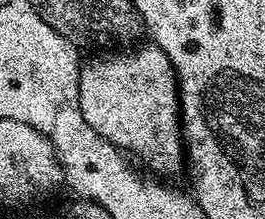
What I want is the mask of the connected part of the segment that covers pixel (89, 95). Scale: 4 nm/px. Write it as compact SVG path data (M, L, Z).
M145 43L141 49L136 48L113 52L116 53L113 57L96 57L81 68L78 99L82 119L86 119L102 139L129 154L137 153L153 169L153 174L172 177L186 165L178 75L157 45Z

